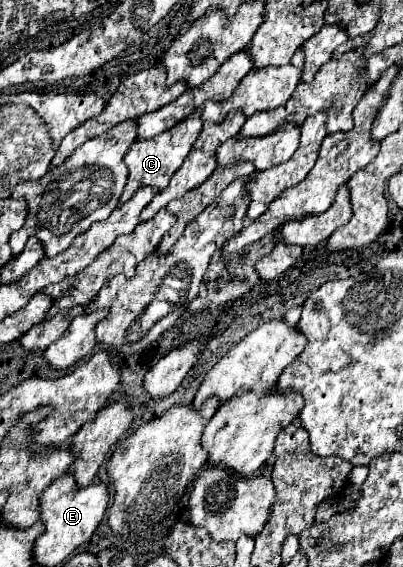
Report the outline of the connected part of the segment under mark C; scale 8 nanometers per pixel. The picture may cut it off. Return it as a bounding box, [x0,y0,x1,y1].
[119,109,203,205]

